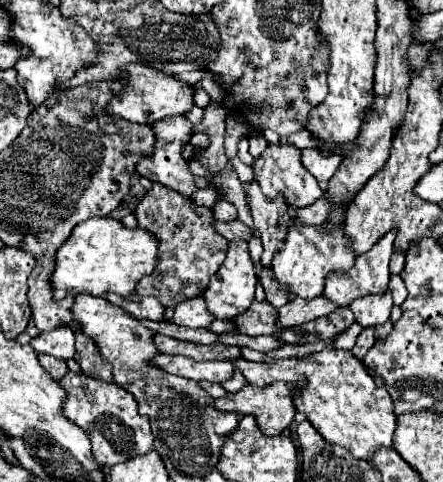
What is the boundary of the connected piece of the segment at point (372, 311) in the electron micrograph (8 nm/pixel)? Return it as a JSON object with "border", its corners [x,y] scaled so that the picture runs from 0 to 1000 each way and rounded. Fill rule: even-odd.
{"border":[[[874,600],[865,612],[828,612],[819,620],[801,620],[801,629],[792,629],[788,641],[797,645],[806,670],[815,670],[819,678],[842,678],[878,662],[883,637],[887,637],[887,616],[883,604]]]}

